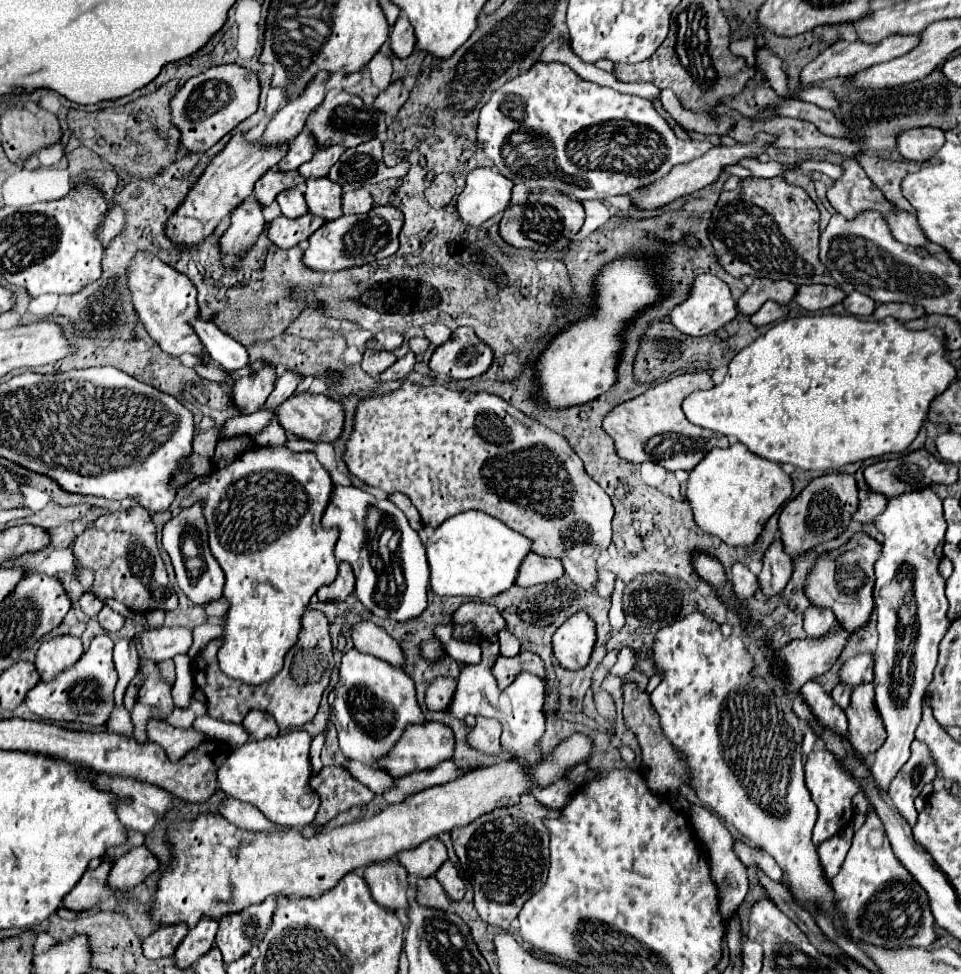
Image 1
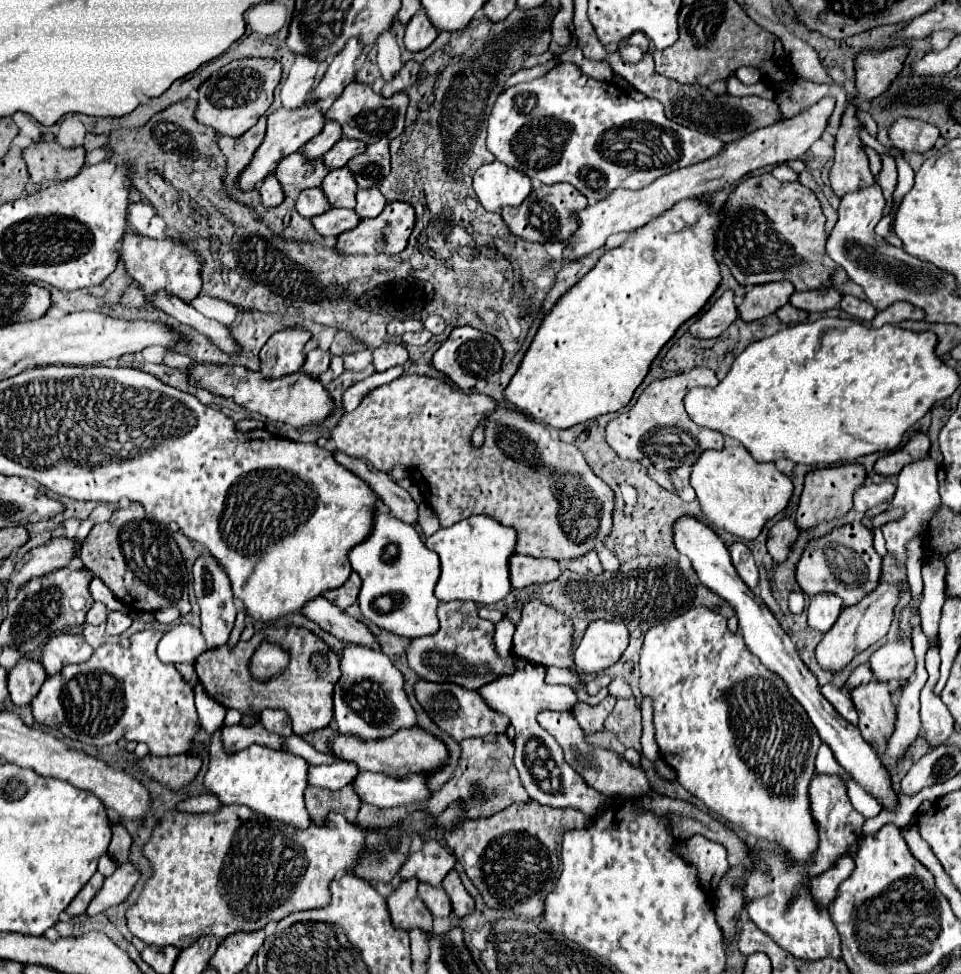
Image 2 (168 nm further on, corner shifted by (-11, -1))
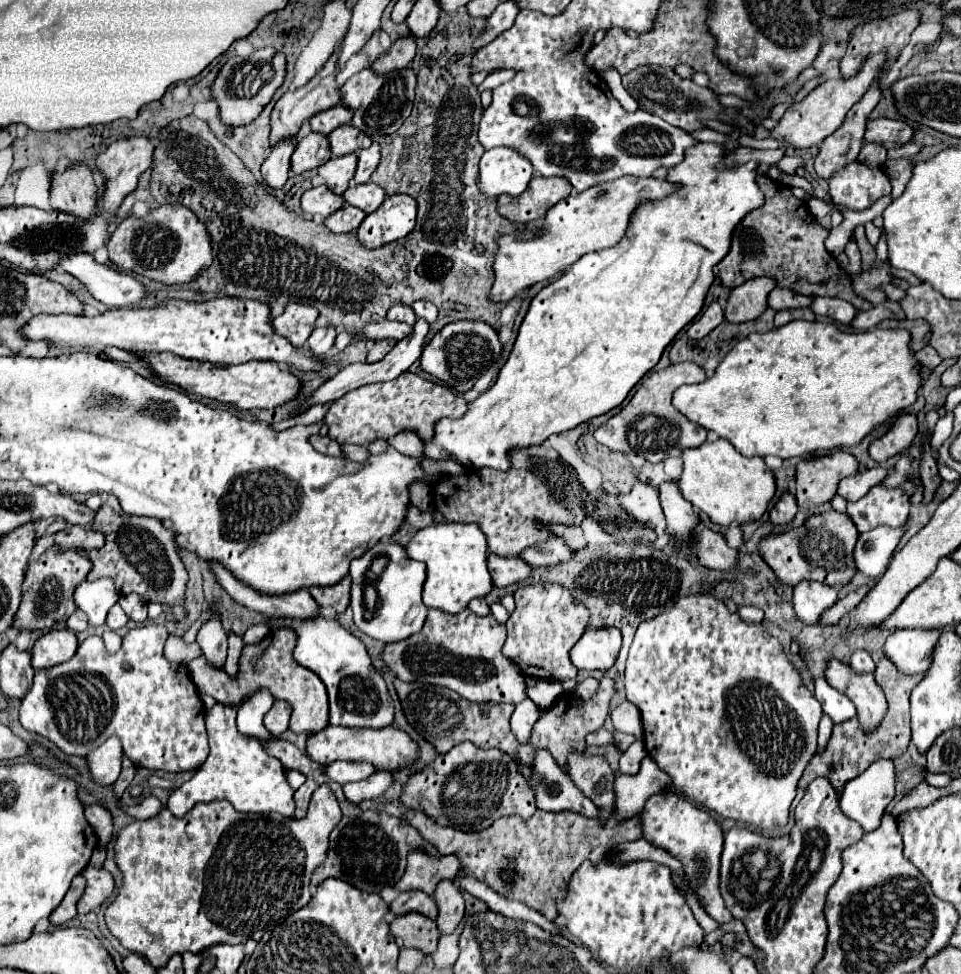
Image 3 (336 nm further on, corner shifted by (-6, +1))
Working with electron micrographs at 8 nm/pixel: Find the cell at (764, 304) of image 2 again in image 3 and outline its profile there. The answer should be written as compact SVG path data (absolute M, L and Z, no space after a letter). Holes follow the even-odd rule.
M759 277L731 289L725 319L729 323L745 323L757 319L767 309L767 295L775 289L775 281L769 277Z

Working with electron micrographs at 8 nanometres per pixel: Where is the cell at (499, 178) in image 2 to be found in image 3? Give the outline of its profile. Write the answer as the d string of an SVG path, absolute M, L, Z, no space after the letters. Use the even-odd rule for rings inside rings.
M511 147L489 149L483 153L483 157L479 161L479 189L487 197L499 197L503 193L517 197L527 189L531 175L533 175L533 167L531 167L529 159L525 155L519 155L519 151L515 151Z

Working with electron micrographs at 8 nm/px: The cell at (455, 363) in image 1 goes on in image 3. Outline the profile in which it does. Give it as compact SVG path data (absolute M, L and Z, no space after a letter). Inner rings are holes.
M453 321L445 325L423 349L421 355L421 369L439 381L447 383L451 389L465 393L469 391L475 381L501 357L501 343L497 331L483 323L483 321Z

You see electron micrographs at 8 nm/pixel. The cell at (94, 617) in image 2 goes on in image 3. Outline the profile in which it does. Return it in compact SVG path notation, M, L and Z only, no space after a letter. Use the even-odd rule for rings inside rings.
M75 611L73 615L69 615L67 619L67 627L75 633L79 631L85 631L87 629L87 615L83 615L83 611Z

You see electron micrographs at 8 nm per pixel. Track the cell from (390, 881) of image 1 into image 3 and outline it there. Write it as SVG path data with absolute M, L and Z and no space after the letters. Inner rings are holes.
M407 913L395 917L391 923L391 933L395 939L403 939L403 947L419 949L425 955L433 955L439 941L439 931L435 921L425 919L419 913Z

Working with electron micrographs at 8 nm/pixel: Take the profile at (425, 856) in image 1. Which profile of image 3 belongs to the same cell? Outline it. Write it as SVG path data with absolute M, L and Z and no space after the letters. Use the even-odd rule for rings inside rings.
M413 851L409 855L407 871L401 877L401 881L395 885L397 891L423 891L427 895L433 895L435 887L443 879L455 879L459 873L461 863L455 855L445 855L441 859L423 855L421 851Z

